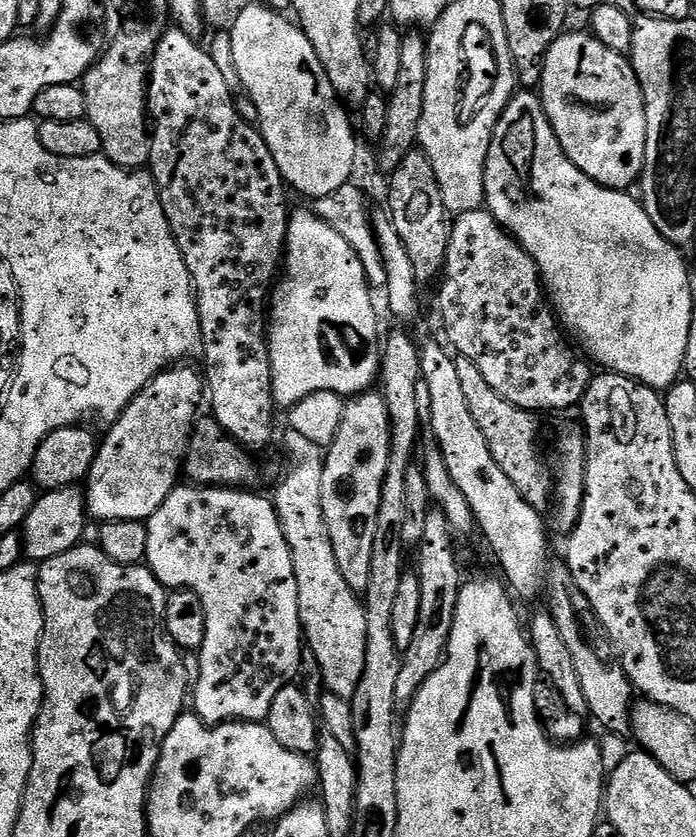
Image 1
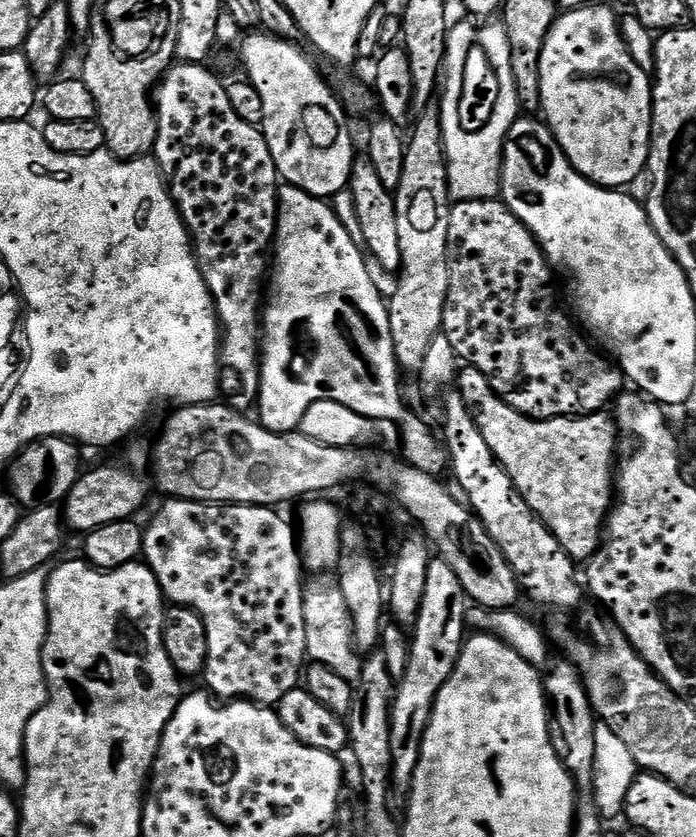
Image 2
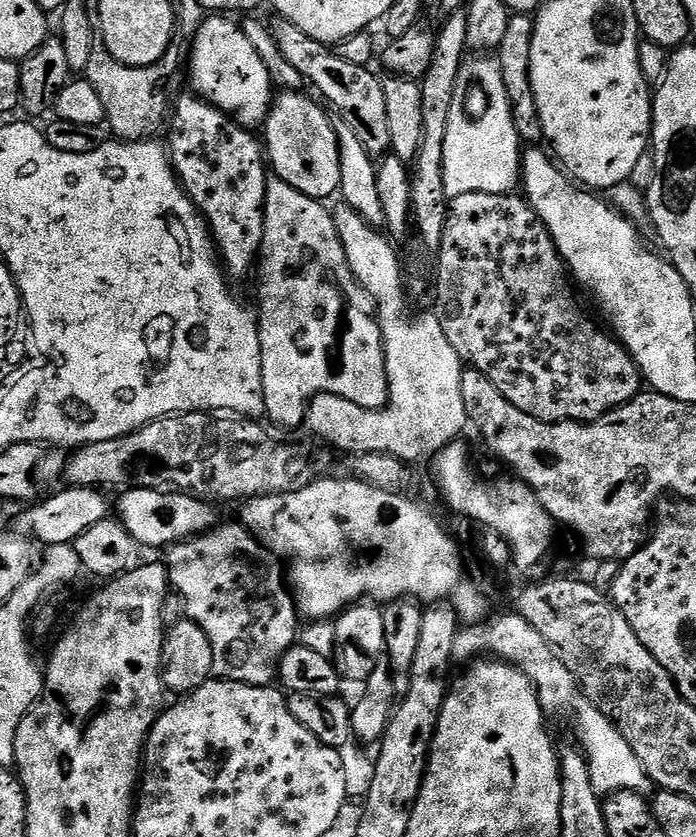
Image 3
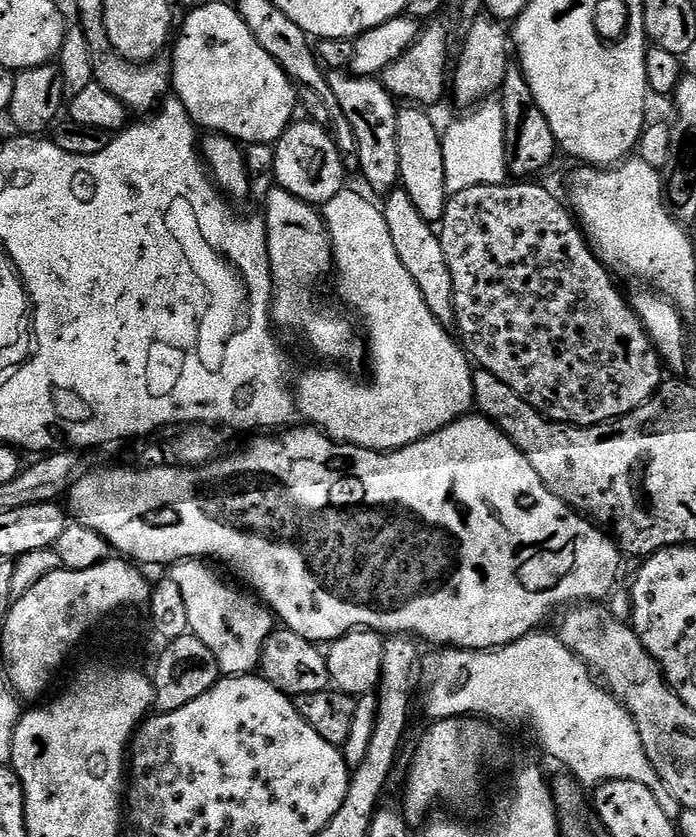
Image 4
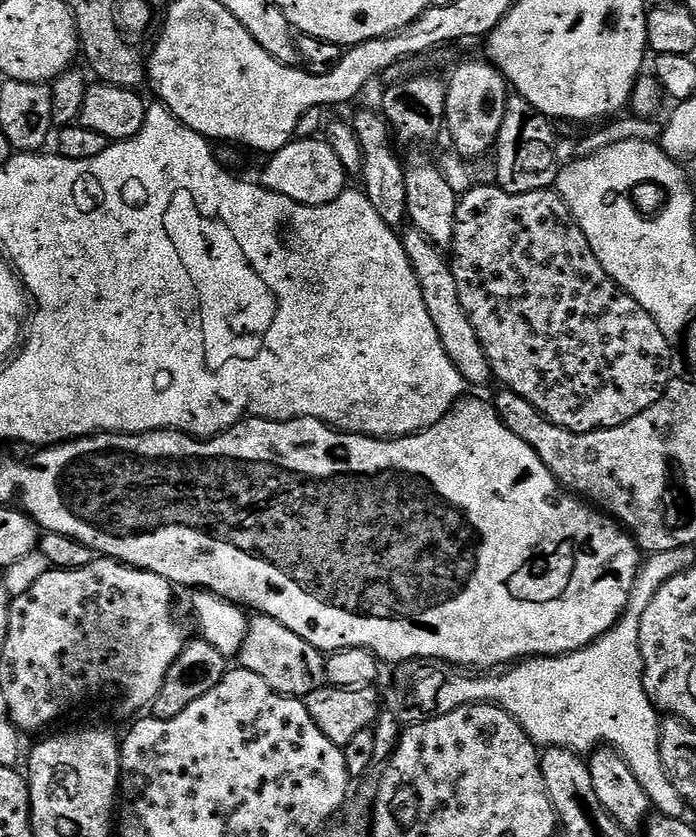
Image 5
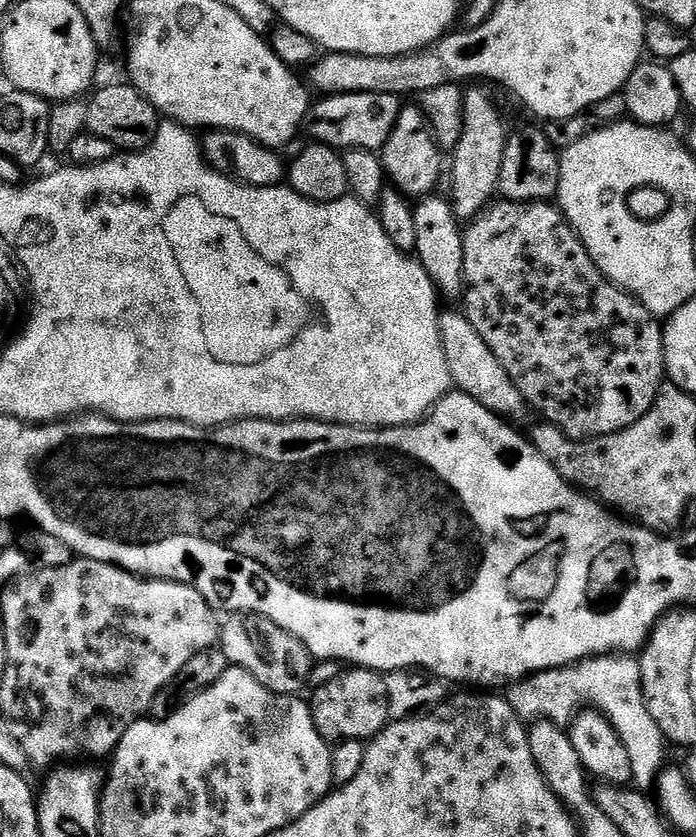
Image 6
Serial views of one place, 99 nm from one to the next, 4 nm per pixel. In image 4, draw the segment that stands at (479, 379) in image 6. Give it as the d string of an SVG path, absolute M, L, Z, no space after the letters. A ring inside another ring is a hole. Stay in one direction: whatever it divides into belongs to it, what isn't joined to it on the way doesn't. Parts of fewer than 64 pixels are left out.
M403 187L395 188L393 192L389 192L387 196L383 197L382 211L386 227L390 230L390 238L394 242L394 250L398 253L398 258L402 258L402 266L406 266L410 278L414 278L418 290L422 290L422 298L426 298L426 306L430 306L430 314L434 314L434 318L438 318L440 324L451 325L456 318L454 314L454 284L450 278L449 267L446 266L446 254L442 254L442 242L437 229L429 220L422 218L422 214L418 214L418 206L414 206L414 202L410 202L410 194L406 194Z

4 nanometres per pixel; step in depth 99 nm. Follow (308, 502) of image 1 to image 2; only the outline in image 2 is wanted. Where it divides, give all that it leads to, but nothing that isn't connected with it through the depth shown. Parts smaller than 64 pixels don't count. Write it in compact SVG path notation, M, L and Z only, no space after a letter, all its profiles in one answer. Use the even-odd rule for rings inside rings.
M318 578L307 585L304 594L303 617L306 625L307 657L317 664L326 665L348 683L357 683L361 676L363 659L356 651L352 639L352 619L346 598L337 585L328 584L324 578Z

